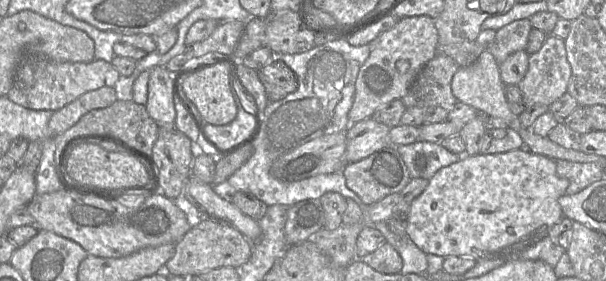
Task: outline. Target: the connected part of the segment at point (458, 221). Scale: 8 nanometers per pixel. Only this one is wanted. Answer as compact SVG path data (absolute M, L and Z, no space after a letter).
M525 149L511 150L497 154L476 154L463 155L453 164L443 167L429 180L425 190L413 200L410 206L408 217L407 234L410 239L426 254L434 254L442 257L464 256L472 257L476 260L483 259L504 259L505 261L514 260L518 254L526 247L535 244L548 235L548 230L558 223L562 217L562 209L558 199L566 194L569 181L560 177L556 172L556 161L547 156L534 154Z

